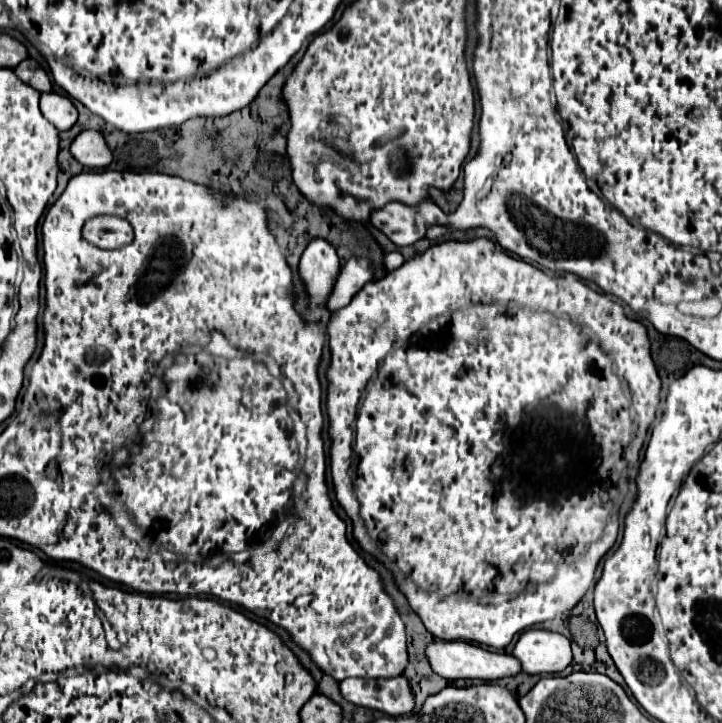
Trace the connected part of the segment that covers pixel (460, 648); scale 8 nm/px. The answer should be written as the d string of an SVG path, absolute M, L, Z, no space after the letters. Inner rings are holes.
M435 639L433 643L427 645L425 655L427 655L427 661L429 661L433 673L437 673L439 677L445 677L445 679L495 681L495 679L511 677L511 675L521 671L521 665L519 665L519 661L513 655L487 651L487 649L475 647L475 645L465 643L465 641L441 641L441 639Z

